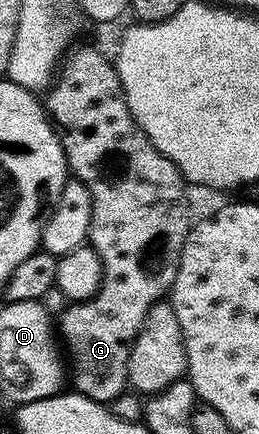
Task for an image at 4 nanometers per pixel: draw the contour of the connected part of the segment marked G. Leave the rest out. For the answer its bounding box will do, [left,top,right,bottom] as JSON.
[45,46,193,404]

